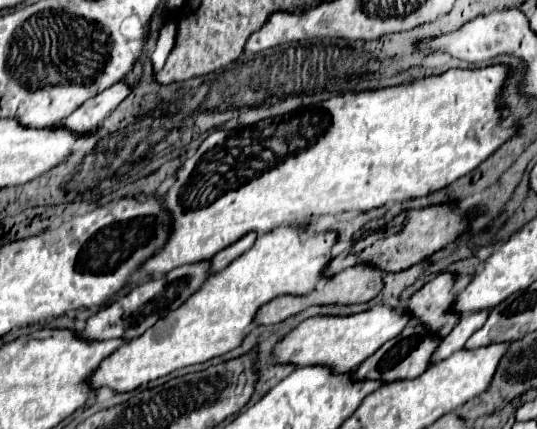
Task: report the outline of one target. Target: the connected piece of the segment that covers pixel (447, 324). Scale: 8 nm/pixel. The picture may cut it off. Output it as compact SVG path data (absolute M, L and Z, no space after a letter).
M440 273L432 281L428 281L420 291L416 291L406 303L406 313L416 317L434 337L444 337L458 323L458 315L448 315L448 303L456 295L450 293L454 285L452 273Z

